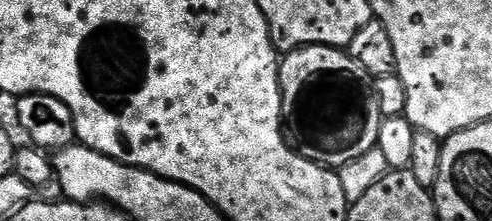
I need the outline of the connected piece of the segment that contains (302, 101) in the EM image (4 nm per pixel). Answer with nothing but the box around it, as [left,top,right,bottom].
[279,45,383,167]

